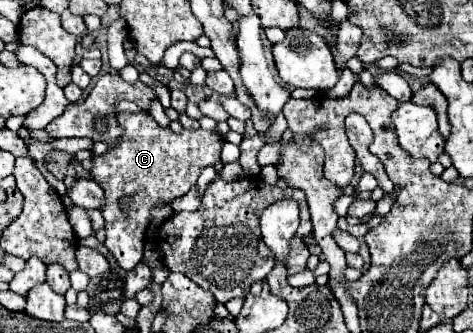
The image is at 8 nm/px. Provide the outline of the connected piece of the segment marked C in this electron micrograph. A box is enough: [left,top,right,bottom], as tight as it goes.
[92,112,224,270]

